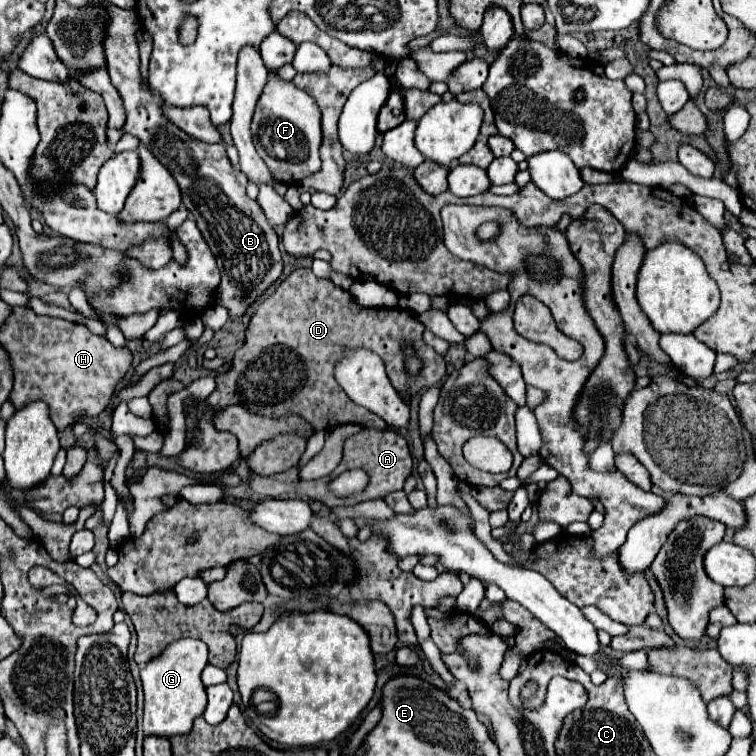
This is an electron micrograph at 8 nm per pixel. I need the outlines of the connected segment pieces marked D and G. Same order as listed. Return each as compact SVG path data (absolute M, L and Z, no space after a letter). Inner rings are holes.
M298 268L294 270L286 280L282 280L280 286L256 308L256 312L250 318L250 324L246 328L246 342L244 346L234 354L232 366L226 374L216 378L216 390L208 396L208 404L214 410L222 410L230 404L244 404L250 412L262 414L262 416L284 416L284 414L298 414L304 420L308 420L316 430L318 428L334 428L338 424L362 424L366 428L386 428L386 422L374 414L370 414L366 408L358 408L338 386L334 378L334 364L340 358L344 348L366 348L376 352L384 364L390 382L394 388L404 394L408 392L416 394L422 386L434 386L438 384L446 374L446 362L442 356L438 356L430 346L422 342L420 322L414 318L414 314L398 308L362 308L358 306L352 296L334 286L330 280L316 278L310 268ZM402 342L414 342L416 352L420 358L424 358L424 370L418 378L412 378L404 370L404 356L402 356Z
M182 638L172 642L162 656L152 658L142 670L144 686L144 734L172 738L192 730L194 718L206 708L206 688L200 680L200 672L208 664L208 648L204 642L194 638Z

